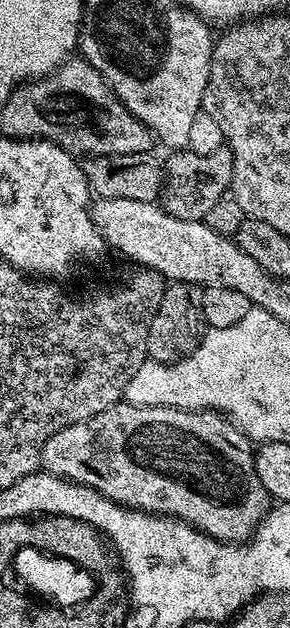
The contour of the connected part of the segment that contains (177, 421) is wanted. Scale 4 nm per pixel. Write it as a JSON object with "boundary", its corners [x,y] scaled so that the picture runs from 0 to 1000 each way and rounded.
{"boundary":[[[414,640],[383,650],[348,653],[348,659],[321,659],[321,666],[293,666],[279,672],[252,672],[252,678],[224,678],[155,704],[141,717],[145,750],[176,752],[190,758],[252,771],[286,771],[300,777],[334,780],[348,790],[424,804],[428,809],[476,809],[486,815],[528,815],[541,822],[600,822],[610,828],[634,828],[738,860],[772,863],[852,863],[893,833],[921,823],[941,798],[934,788],[900,774],[900,761],[886,761],[879,740],[879,713],[872,704],[810,675],[800,675],[766,656],[703,653],[697,656],[652,656],[628,650],[531,650],[528,646],[472,646]]]}

